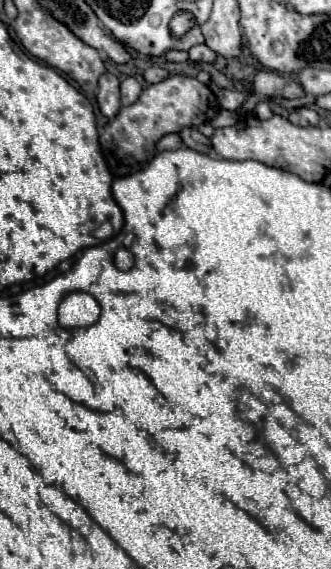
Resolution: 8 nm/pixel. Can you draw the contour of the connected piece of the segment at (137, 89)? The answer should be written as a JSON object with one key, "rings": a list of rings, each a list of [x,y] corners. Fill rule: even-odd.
{"rings":[[[125,78],[121,82],[121,104],[129,106],[133,104],[141,94],[141,84],[135,78]]]}

